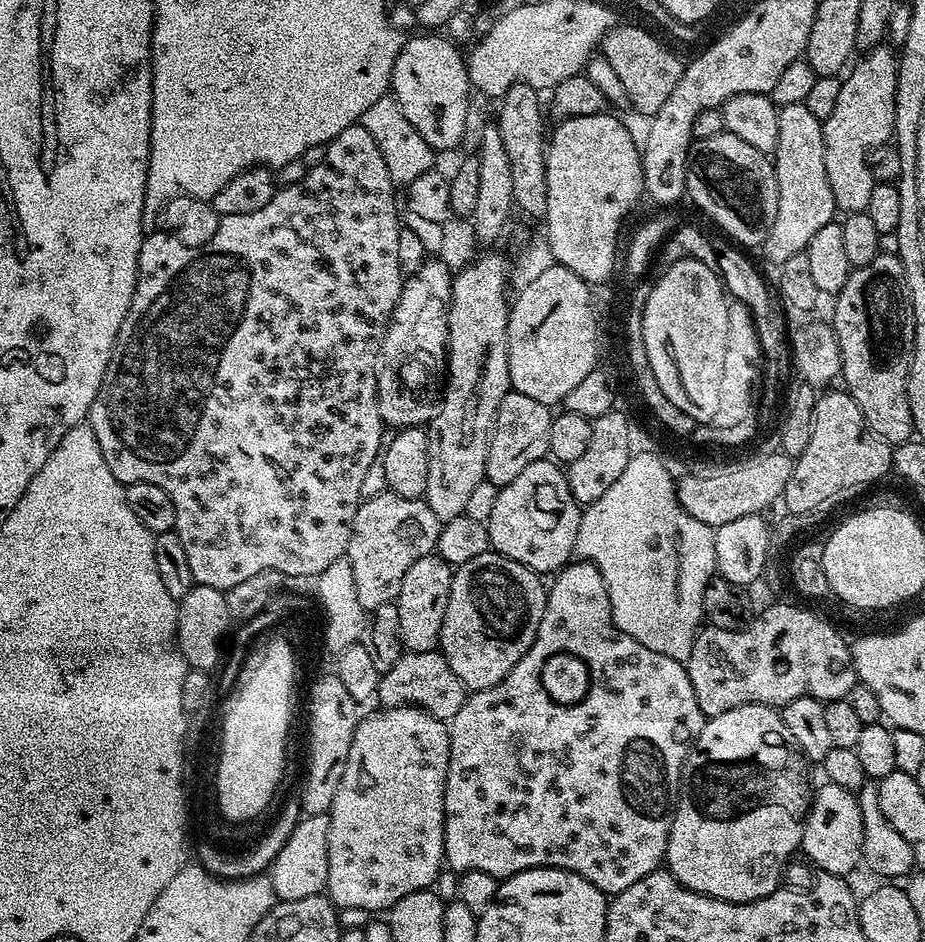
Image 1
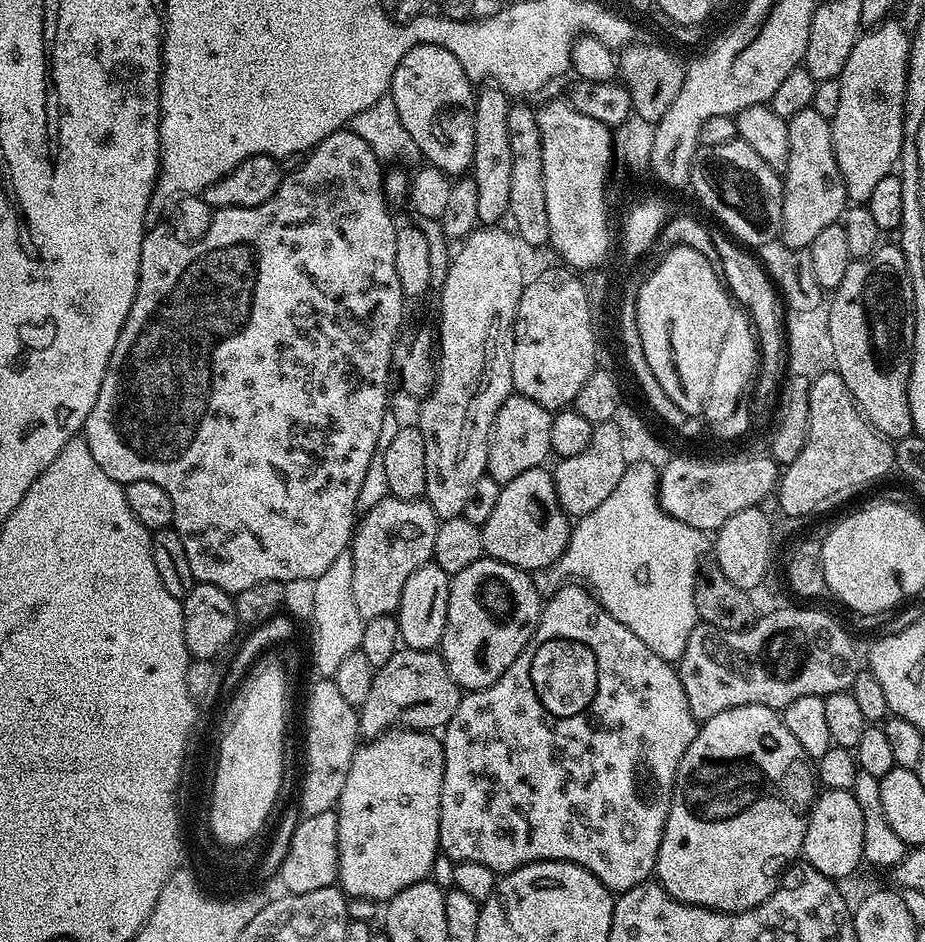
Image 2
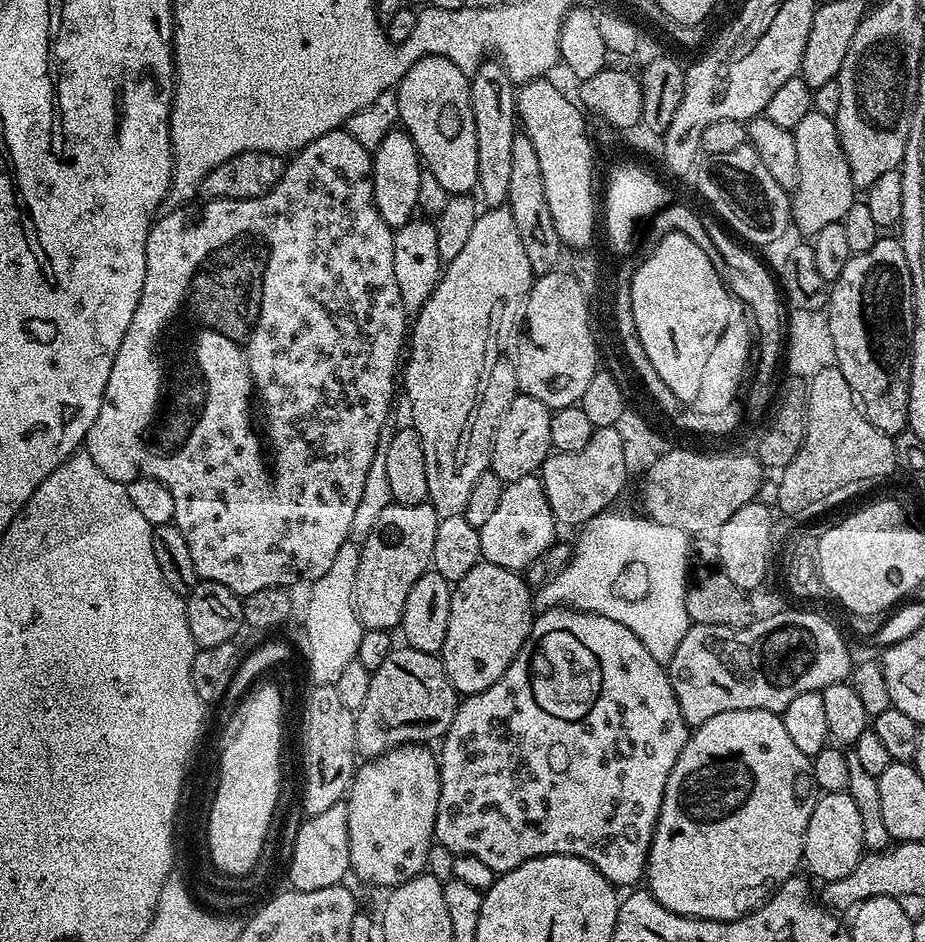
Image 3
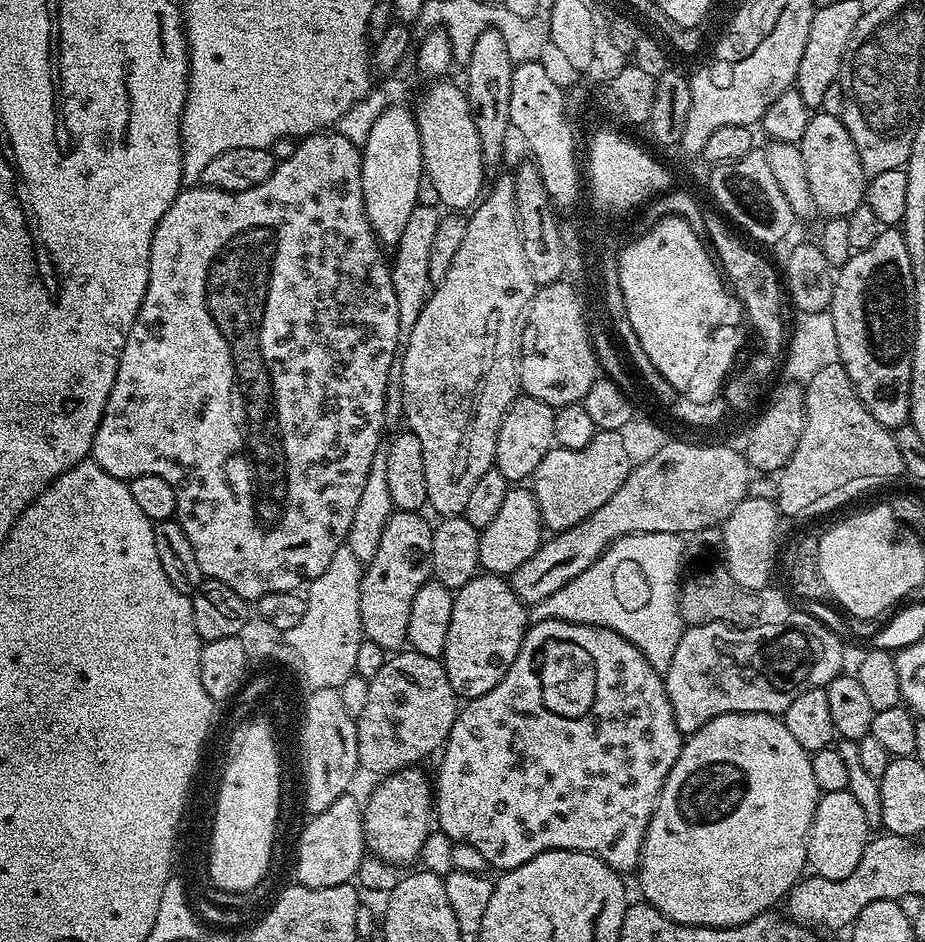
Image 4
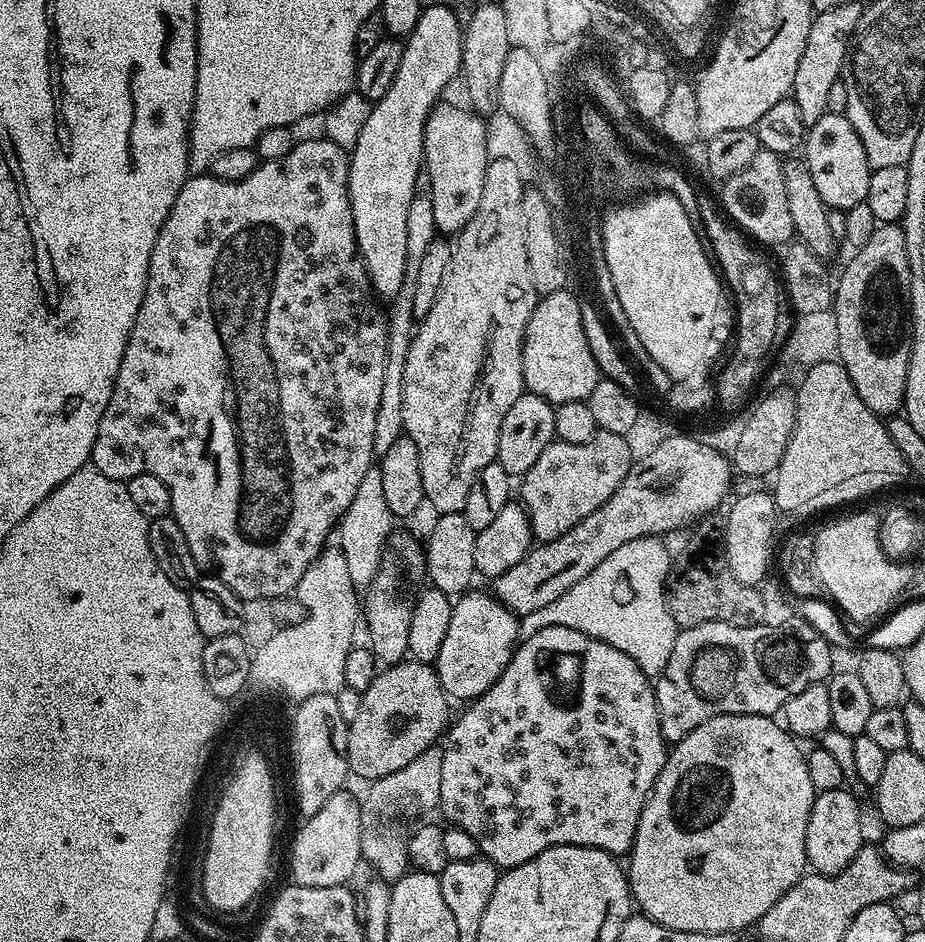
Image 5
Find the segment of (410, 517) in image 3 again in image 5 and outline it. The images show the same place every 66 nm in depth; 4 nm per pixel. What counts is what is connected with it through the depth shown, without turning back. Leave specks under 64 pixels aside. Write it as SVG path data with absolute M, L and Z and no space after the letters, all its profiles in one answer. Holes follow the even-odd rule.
M393 531L388 539L386 555L383 558L383 564L377 572L377 576L370 585L370 593L362 604L362 620L366 625L368 623L367 647L372 649L372 657L377 665L387 666L390 664L399 664L401 660L408 656L408 643L410 642L410 614L412 613L411 603L406 599L399 600L396 597L396 579L400 572L407 568L425 567L424 558L425 545L420 544L408 532Z

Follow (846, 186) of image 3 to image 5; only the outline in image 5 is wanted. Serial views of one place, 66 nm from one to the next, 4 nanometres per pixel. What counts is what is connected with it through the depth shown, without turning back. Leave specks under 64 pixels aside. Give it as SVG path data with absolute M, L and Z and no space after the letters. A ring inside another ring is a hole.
M827 111L818 122L810 125L804 138L802 159L828 209L847 210L867 201L873 168L862 146L862 138L858 138L858 130L854 130L845 113Z

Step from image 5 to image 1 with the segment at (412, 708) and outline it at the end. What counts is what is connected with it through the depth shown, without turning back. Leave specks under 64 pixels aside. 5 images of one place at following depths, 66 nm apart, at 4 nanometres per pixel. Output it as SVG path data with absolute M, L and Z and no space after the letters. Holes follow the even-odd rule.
M438 650L430 652L410 652L405 651L390 666L388 672L381 675L376 688L375 699L385 708L402 708L411 706L422 708L434 718L450 722L458 710L462 710L466 699L466 689L464 683L450 670L446 658Z

